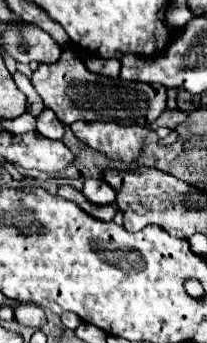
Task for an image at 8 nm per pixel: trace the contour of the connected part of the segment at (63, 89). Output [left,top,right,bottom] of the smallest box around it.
[31,48,167,126]

